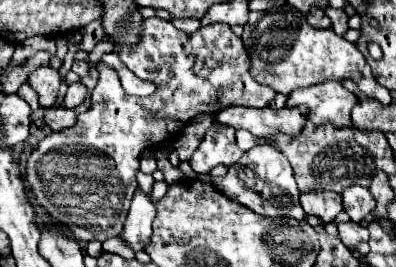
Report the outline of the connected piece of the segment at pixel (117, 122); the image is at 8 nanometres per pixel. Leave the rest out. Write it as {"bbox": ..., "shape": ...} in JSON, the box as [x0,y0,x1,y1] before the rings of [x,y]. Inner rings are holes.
{"bbox":[26,20,276,242],"shape":[[[144,20],[142,28],[144,28],[144,38],[140,46],[122,48],[118,54],[120,54],[120,60],[126,62],[130,70],[136,70],[136,74],[142,80],[154,82],[156,92],[144,98],[124,94],[118,74],[104,62],[98,62],[96,70],[100,78],[98,78],[96,88],[91,92],[90,108],[82,113],[82,116],[78,116],[76,126],[62,130],[62,132],[52,132],[44,140],[40,140],[26,164],[26,182],[38,206],[52,220],[58,220],[60,226],[70,230],[78,242],[92,242],[92,240],[104,242],[108,238],[120,236],[120,232],[124,230],[124,220],[128,216],[130,200],[134,196],[134,190],[138,188],[136,172],[138,172],[140,156],[144,154],[144,150],[154,148],[162,144],[164,140],[172,140],[176,132],[180,132],[182,126],[196,114],[204,112],[204,114],[214,116],[226,106],[262,108],[262,106],[268,106],[268,102],[276,94],[272,88],[258,84],[250,76],[248,52],[242,40],[230,30],[228,24],[210,24],[192,34],[186,34],[178,30],[172,22],[164,22],[164,20]]]}

